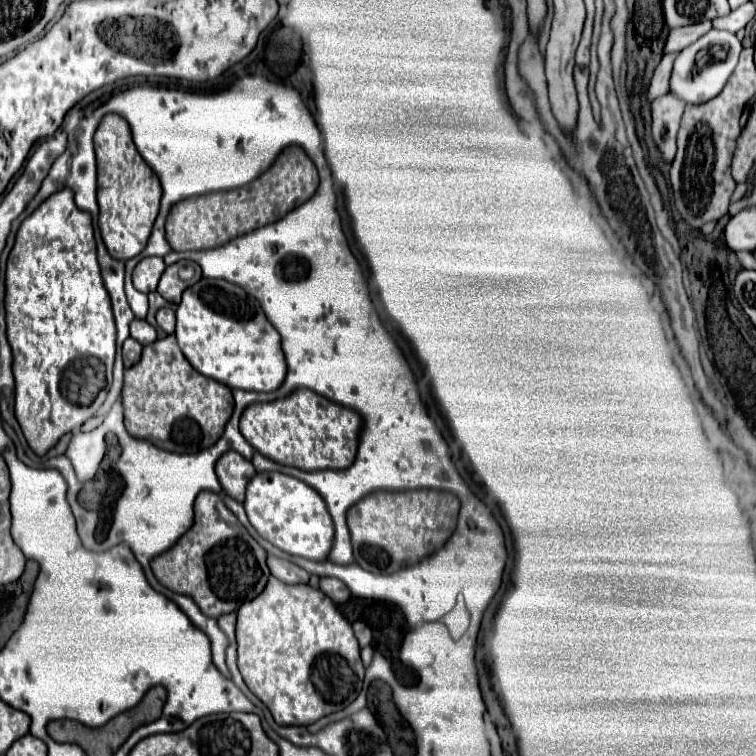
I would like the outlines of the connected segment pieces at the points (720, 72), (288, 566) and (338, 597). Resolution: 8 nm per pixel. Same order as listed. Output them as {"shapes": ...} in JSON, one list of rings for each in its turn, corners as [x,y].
{"shapes":[[[[711,29],[699,41],[683,49],[675,59],[675,67],[671,75],[671,93],[681,97],[685,103],[703,103],[705,99],[717,97],[717,93],[721,93],[723,85],[733,73],[741,49],[743,49],[741,41],[733,33]]],[[[267,557],[267,565],[273,573],[273,577],[281,579],[283,583],[309,583],[309,573],[305,573],[305,569],[301,569],[299,565],[285,561],[285,559],[277,559],[277,557]]],[[[323,577],[323,579],[321,579],[321,591],[323,591],[327,597],[331,597],[335,603],[345,603],[345,601],[349,601],[349,597],[351,597],[347,585],[345,585],[343,581],[333,579],[333,577]]]]}

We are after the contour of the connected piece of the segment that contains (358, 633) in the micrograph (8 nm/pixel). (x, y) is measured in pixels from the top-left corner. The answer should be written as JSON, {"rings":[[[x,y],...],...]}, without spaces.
{"rings":[[[355,621],[355,623],[353,623],[353,631],[355,631],[355,637],[357,637],[357,641],[359,641],[361,647],[365,647],[365,645],[371,643],[371,629],[369,629],[367,623]]]}

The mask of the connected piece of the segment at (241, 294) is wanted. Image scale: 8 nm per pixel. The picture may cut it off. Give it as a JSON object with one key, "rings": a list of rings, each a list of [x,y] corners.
{"rings":[[[201,279],[185,289],[177,307],[177,343],[187,361],[205,377],[215,379],[231,389],[275,391],[281,387],[287,363],[277,329],[265,317],[261,303],[229,281]]]}

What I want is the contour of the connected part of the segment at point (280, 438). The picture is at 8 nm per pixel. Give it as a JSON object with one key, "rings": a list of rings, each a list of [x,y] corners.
{"rings":[[[297,389],[289,397],[273,403],[253,403],[241,415],[243,437],[261,455],[303,471],[347,469],[359,447],[363,417],[343,405],[337,405],[315,391]]]}

